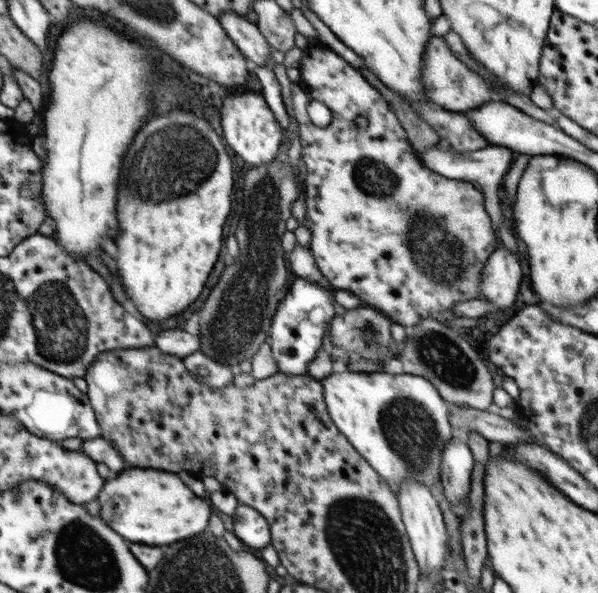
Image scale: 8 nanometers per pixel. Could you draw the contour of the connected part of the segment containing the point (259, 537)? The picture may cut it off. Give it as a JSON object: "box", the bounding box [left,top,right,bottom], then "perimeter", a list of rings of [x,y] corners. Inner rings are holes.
{"box":[227,503,271,551],"perimeter":[[[239,503],[235,513],[227,519],[241,543],[260,551],[271,544],[269,523],[256,509]]]}

